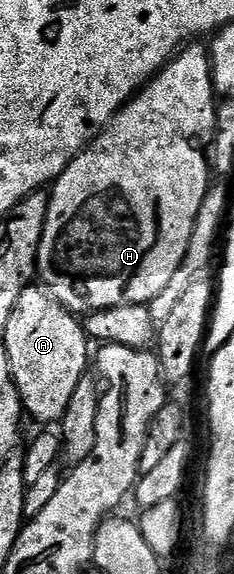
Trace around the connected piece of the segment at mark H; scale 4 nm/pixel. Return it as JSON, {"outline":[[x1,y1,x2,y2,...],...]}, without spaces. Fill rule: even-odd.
{"outline":[[199,44,184,45,116,112,109,125,50,187,37,274,49,293,76,316,90,316,96,310,114,306,150,304,165,292,187,255,195,221,209,189,208,150,216,132,217,107,208,47,195,45]]}

